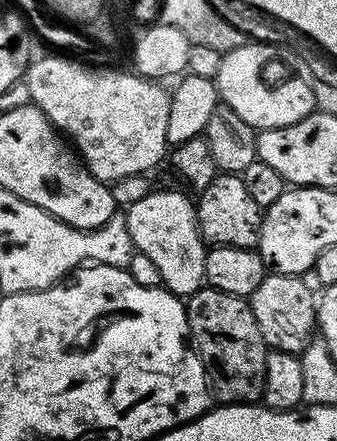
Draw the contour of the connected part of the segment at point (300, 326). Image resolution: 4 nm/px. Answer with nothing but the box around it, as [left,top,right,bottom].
[250,274,317,355]

